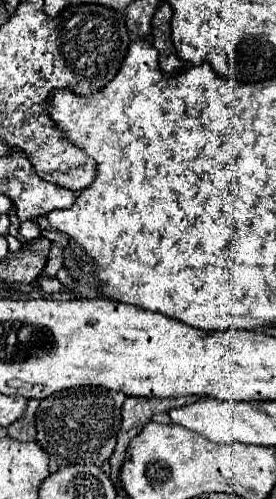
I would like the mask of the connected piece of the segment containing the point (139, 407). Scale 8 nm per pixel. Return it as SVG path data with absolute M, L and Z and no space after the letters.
M187 395L187 397L177 397L177 399L157 399L157 397L127 397L121 409L123 415L123 423L121 423L121 431L117 437L117 447L115 453L111 457L111 469L113 475L111 479L115 483L119 483L119 467L125 459L125 449L129 445L129 441L149 423L153 413L161 413L161 411L169 411L175 407L183 407L189 403L195 403L199 397L197 395Z

